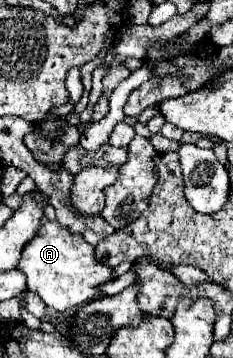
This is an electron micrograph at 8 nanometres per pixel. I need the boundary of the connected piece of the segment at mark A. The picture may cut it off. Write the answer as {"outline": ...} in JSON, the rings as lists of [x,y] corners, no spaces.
{"outline":[[[42,217],[34,239],[28,241],[22,249],[18,269],[26,275],[26,289],[36,293],[46,303],[46,307],[56,311],[66,311],[90,303],[96,297],[98,287],[112,281],[114,273],[110,267],[100,265],[94,259],[94,247],[86,243],[82,235],[70,233],[58,221],[48,221],[46,217]]]}

